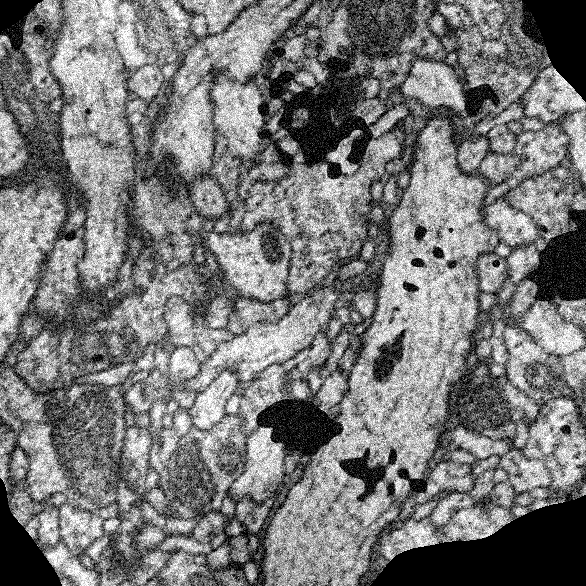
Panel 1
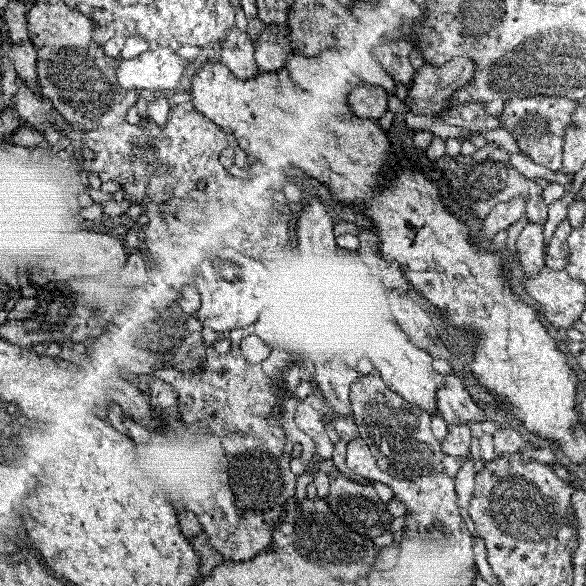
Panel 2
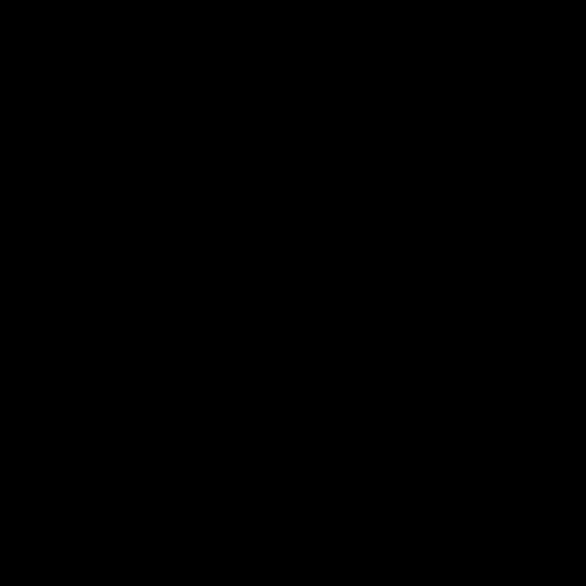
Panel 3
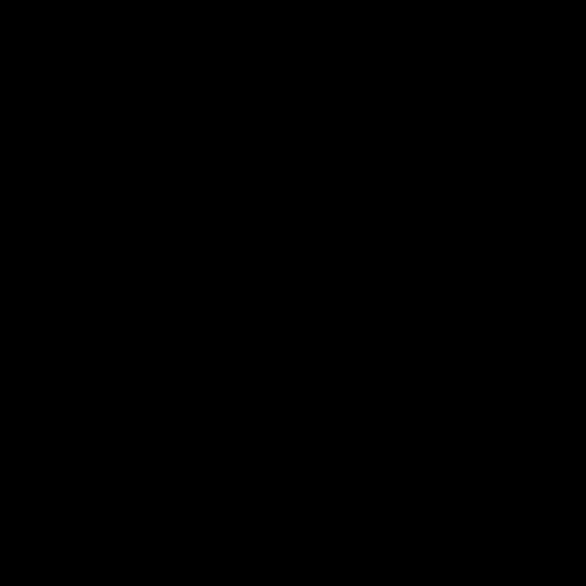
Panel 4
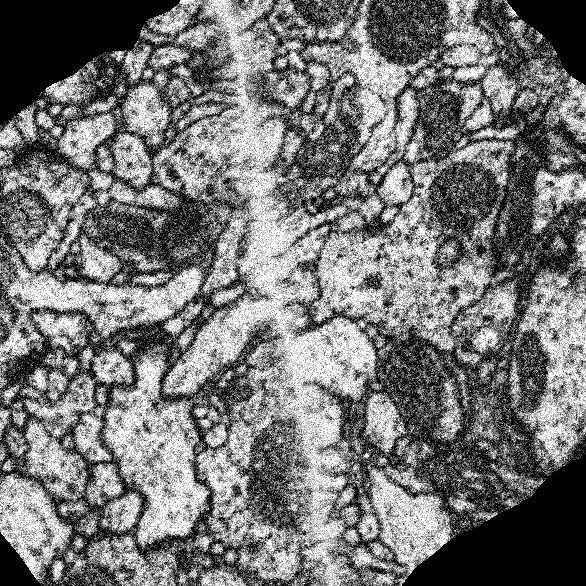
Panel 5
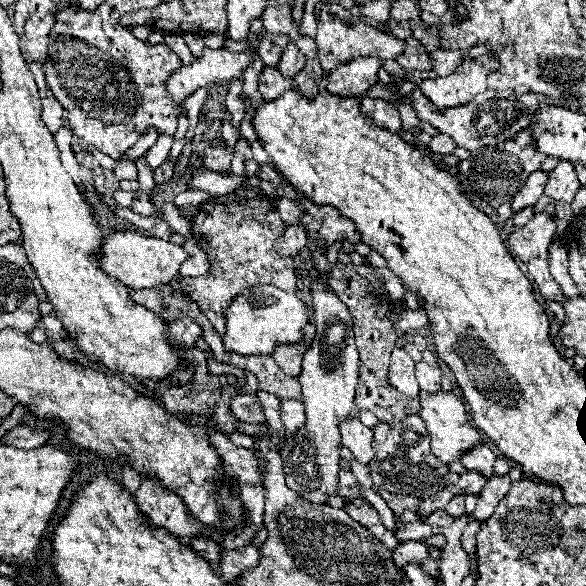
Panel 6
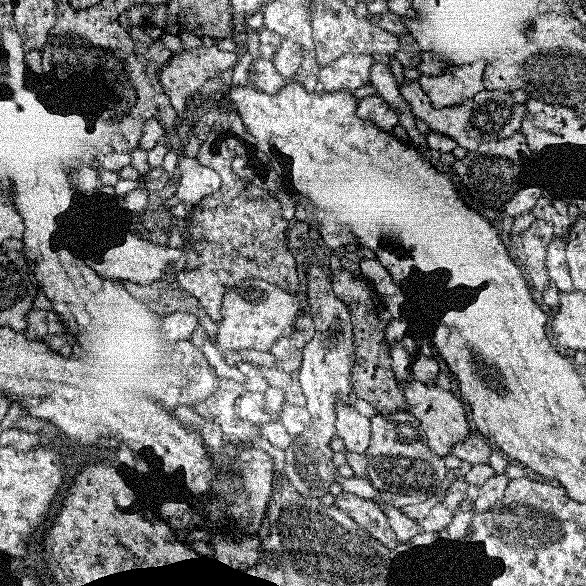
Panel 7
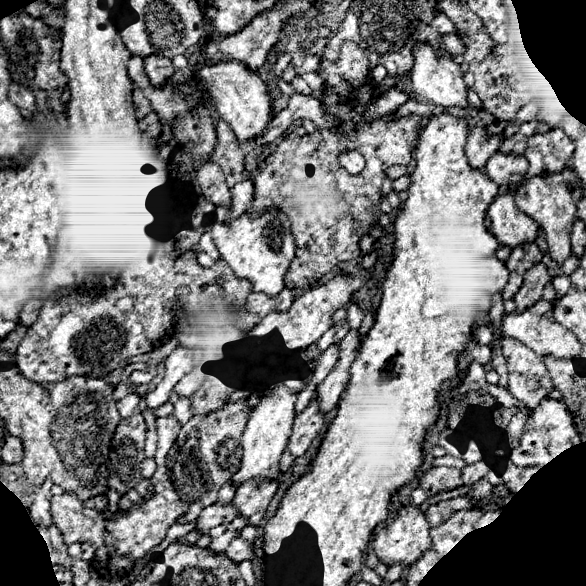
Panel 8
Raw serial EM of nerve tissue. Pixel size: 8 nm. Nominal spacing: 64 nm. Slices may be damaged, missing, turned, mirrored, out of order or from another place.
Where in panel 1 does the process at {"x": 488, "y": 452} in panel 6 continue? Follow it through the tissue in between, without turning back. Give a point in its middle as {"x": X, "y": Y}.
{"x": 252, "y": 517}

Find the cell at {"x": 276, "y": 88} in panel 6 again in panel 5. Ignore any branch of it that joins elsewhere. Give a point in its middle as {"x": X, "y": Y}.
{"x": 119, "y": 514}

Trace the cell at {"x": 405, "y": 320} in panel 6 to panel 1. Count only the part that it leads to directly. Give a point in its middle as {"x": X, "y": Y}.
{"x": 299, "y": 391}

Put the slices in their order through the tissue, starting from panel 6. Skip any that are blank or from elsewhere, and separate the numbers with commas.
6, 7, 1, 8, 2, 5

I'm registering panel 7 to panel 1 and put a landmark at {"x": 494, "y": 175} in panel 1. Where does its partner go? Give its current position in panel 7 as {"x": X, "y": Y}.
{"x": 289, "y": 60}

